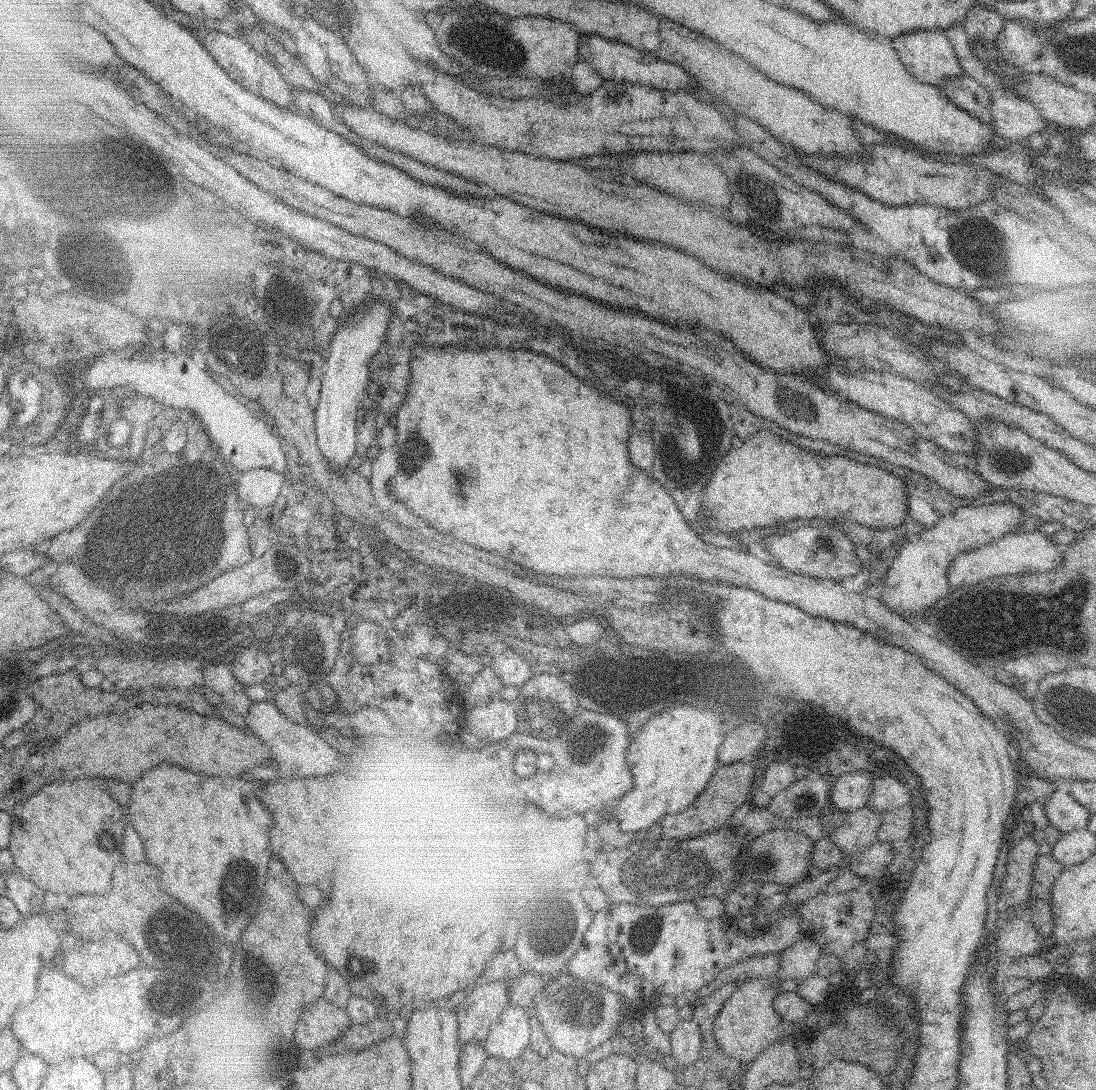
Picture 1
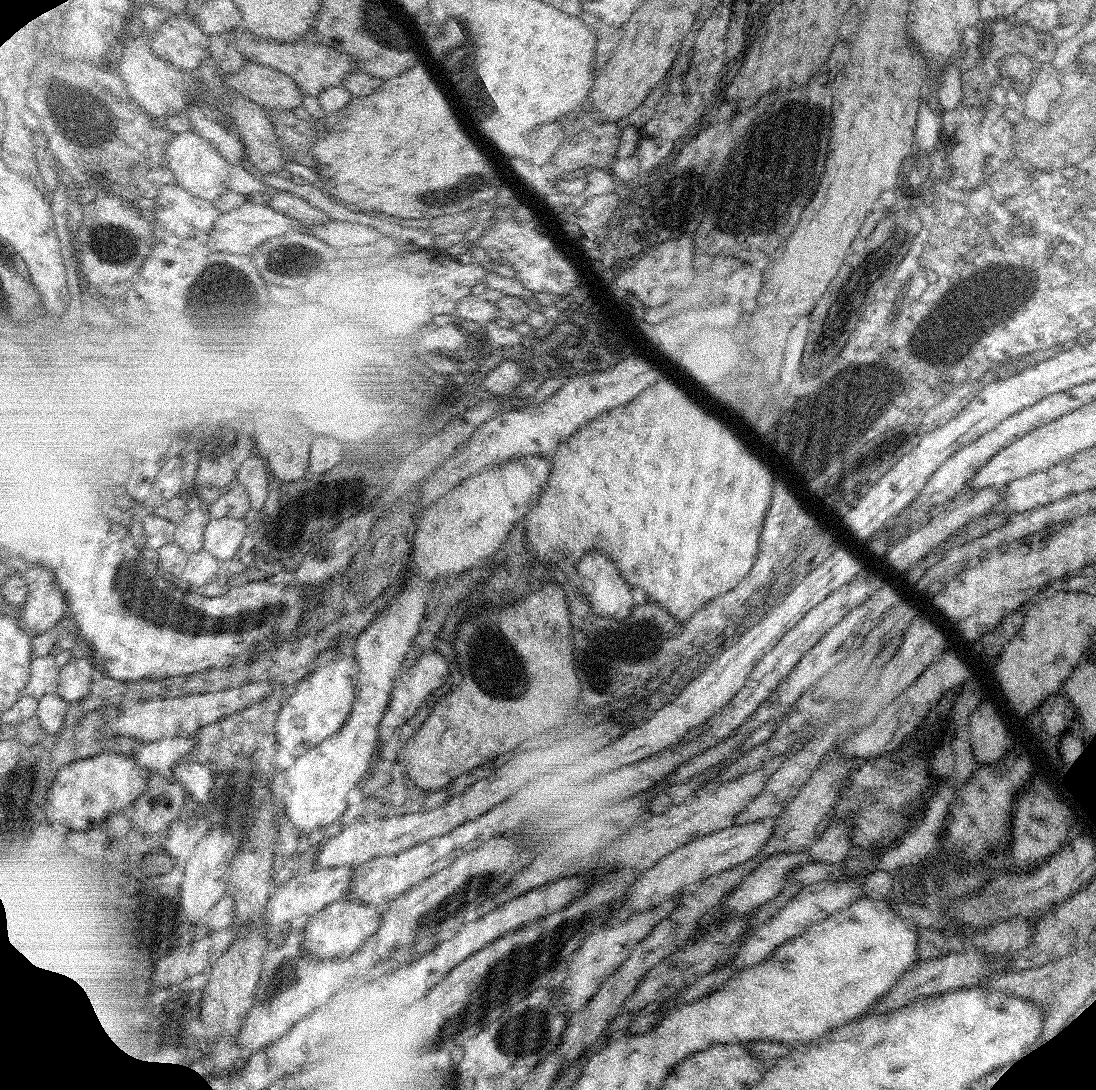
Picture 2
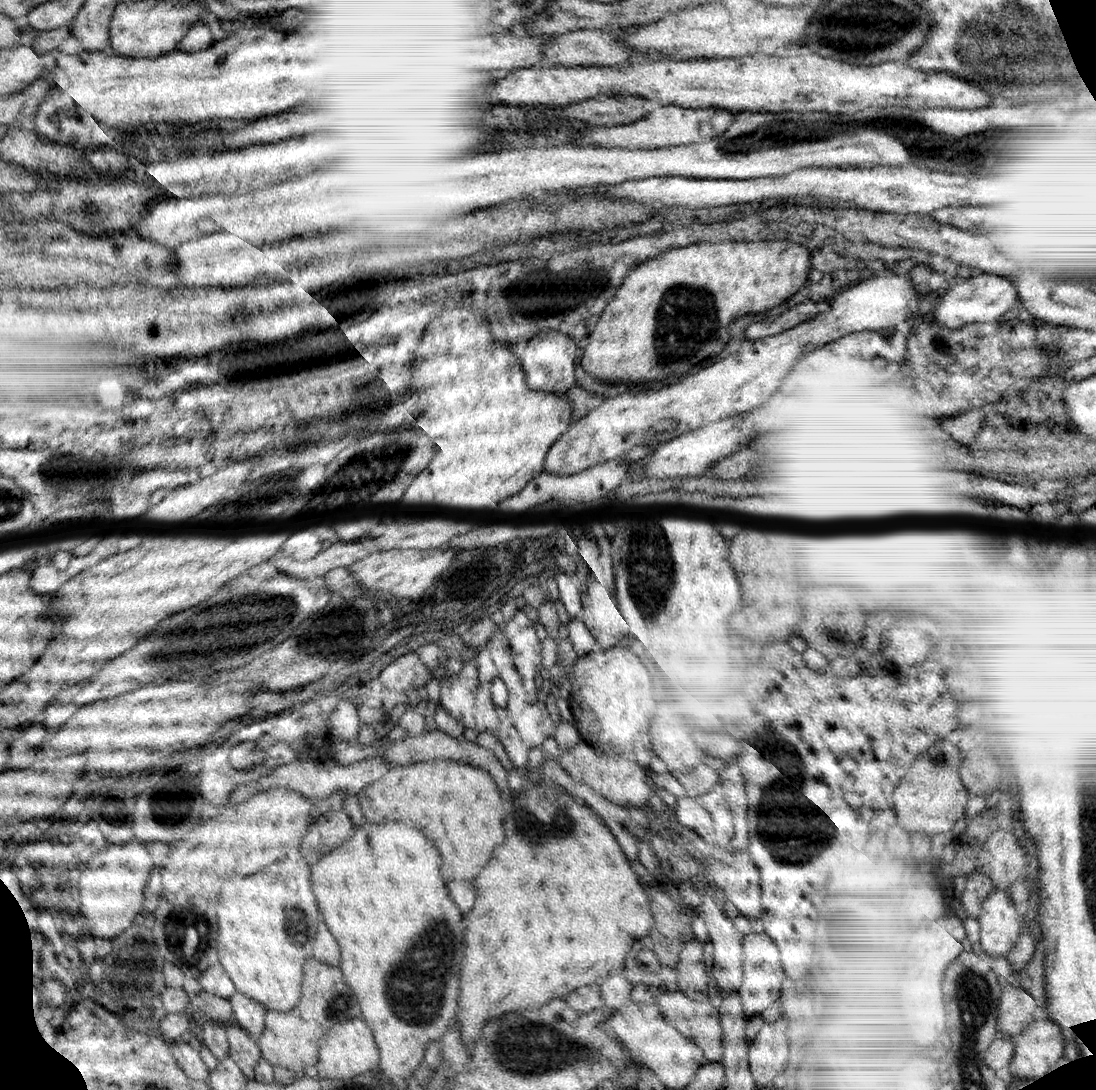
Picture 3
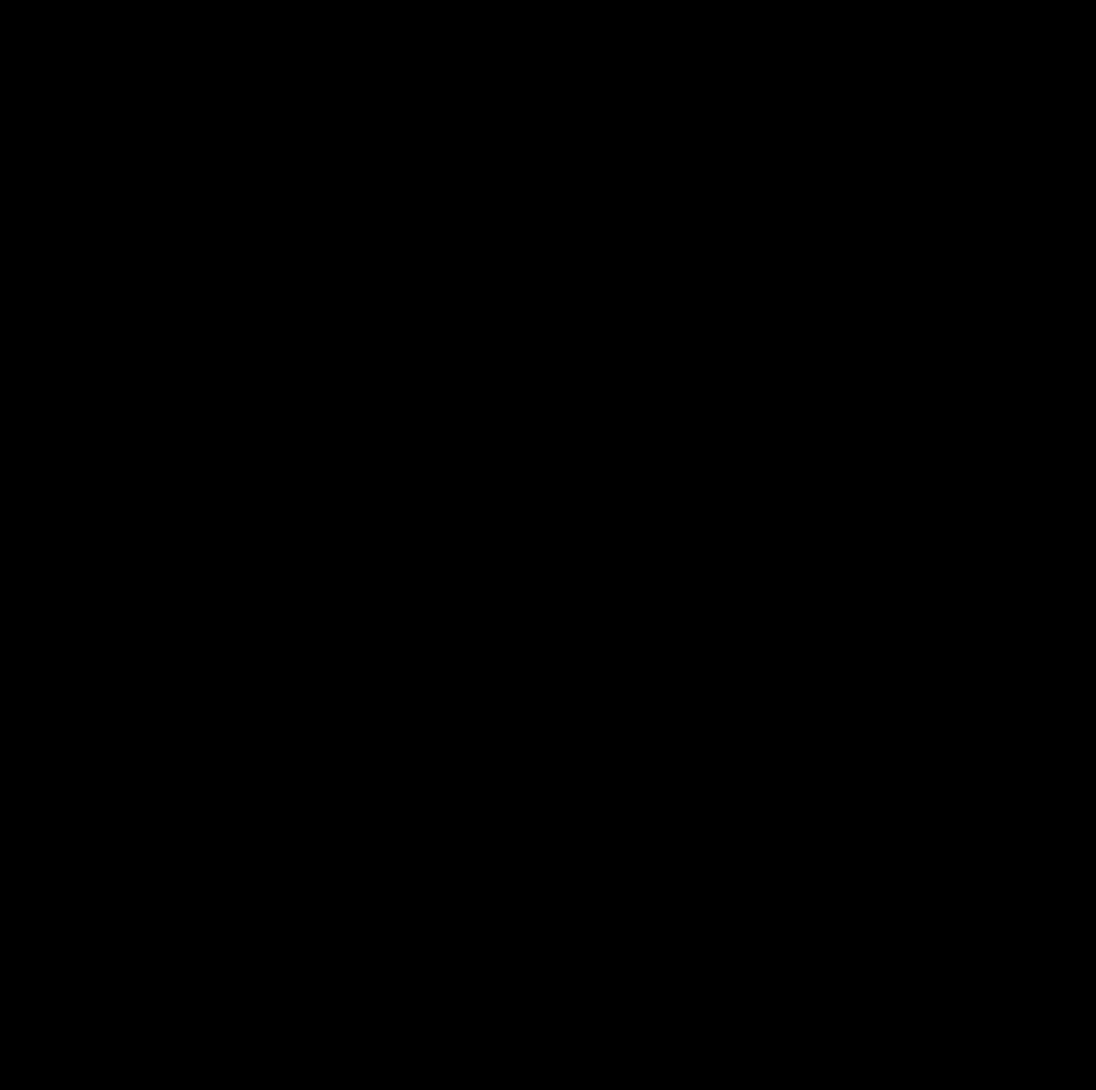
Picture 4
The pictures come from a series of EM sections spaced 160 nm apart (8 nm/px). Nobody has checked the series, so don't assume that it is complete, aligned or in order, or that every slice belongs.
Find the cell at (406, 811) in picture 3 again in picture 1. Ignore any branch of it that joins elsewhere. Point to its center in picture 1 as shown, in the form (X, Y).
(316, 818)

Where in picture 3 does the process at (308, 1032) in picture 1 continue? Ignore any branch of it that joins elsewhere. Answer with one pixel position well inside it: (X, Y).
(675, 1059)

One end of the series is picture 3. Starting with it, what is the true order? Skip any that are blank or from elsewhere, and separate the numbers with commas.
3, 2, 1

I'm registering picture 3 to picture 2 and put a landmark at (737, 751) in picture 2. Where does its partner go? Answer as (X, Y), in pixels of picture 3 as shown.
(539, 124)

